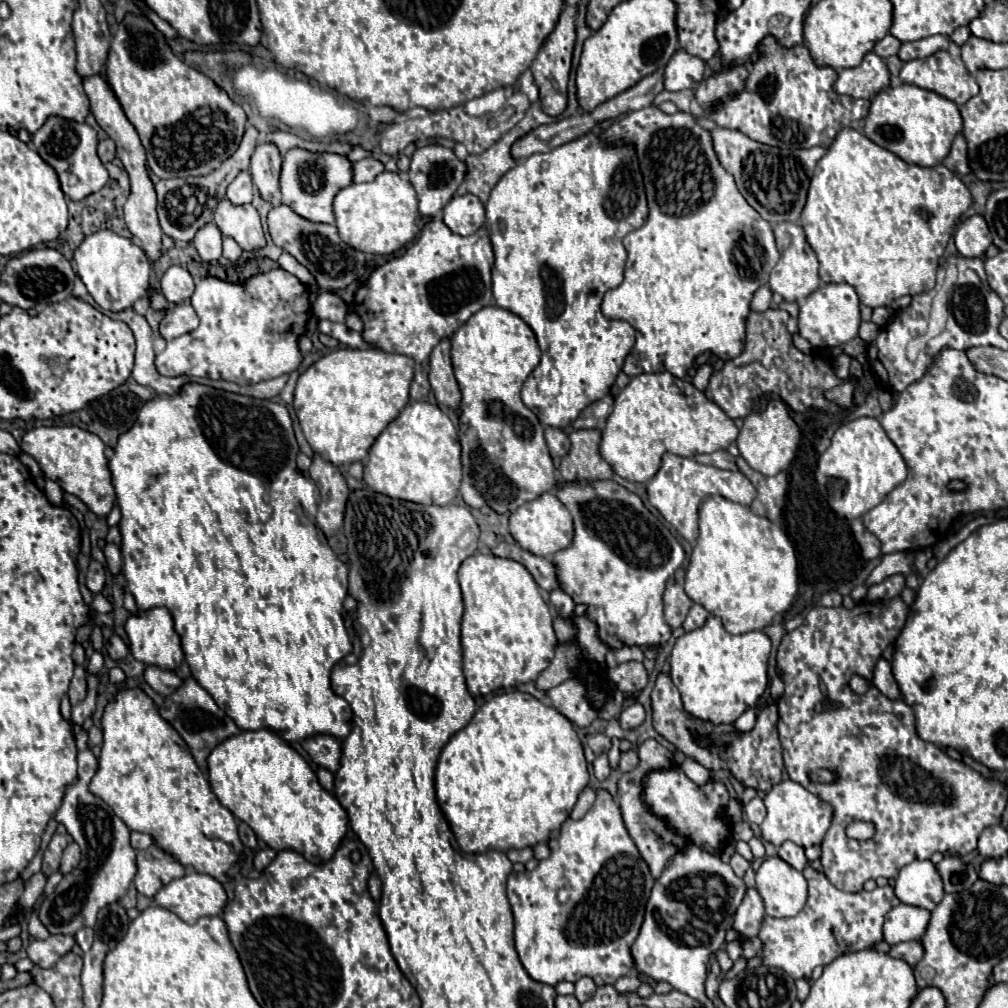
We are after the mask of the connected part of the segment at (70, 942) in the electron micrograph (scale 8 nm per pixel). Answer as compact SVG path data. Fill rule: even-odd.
M52 934L46 940L32 940L30 946L26 948L28 958L40 966L40 968L50 968L56 964L56 960L64 954L68 954L74 946L74 936L64 936L64 934Z

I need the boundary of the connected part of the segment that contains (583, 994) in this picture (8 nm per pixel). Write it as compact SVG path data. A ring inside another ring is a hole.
M580 978L580 980L576 982L576 992L574 992L574 996L578 998L580 1004L586 1002L594 992L596 992L596 984L594 984L592 978Z

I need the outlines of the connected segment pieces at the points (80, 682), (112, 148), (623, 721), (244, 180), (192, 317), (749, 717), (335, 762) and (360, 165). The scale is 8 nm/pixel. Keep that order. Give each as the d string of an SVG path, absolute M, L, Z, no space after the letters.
M76 666L74 670L74 678L70 682L70 690L68 690L68 698L70 698L70 704L76 706L78 702L82 702L86 696L86 672L82 666Z
M108 138L108 140L102 140L98 144L98 156L102 162L112 162L114 156L116 156L116 144Z
M634 702L628 708L624 708L624 712L620 716L620 726L626 728L626 730L628 728L636 728L636 726L640 726L644 722L644 718L646 718L646 712L644 712L642 704Z
M242 170L242 172L232 180L232 184L230 184L228 190L226 190L226 196L230 198L232 204L246 204L246 202L252 202L254 184L252 184L250 170Z
M190 302L172 304L160 322L160 334L164 340L174 340L186 332L192 332L196 326L198 326L198 316Z
M746 710L736 722L734 722L734 728L738 732L750 732L754 728L754 722L756 722L756 710Z
M316 734L312 738L302 740L302 748L310 754L310 758L330 772L340 768L340 740L330 734Z
M364 158L354 164L354 182L372 182L380 172L384 172L380 160Z

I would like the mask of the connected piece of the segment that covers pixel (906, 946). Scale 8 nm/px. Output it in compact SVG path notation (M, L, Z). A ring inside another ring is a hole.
M920 940L900 942L900 944L894 944L894 946L892 946L890 956L892 956L892 958L906 960L910 966L916 966L916 964L918 964L918 960L924 956L924 948L922 948Z

